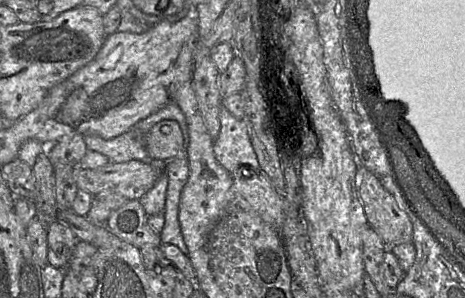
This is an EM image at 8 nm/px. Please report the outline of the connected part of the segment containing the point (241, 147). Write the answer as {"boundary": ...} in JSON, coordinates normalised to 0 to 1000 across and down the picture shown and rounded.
{"boundary":[[[480,356],[471,376],[471,406],[473,436],[458,473],[458,513],[469,547],[495,584],[503,584],[516,560],[559,577],[525,406],[505,396]]]}

